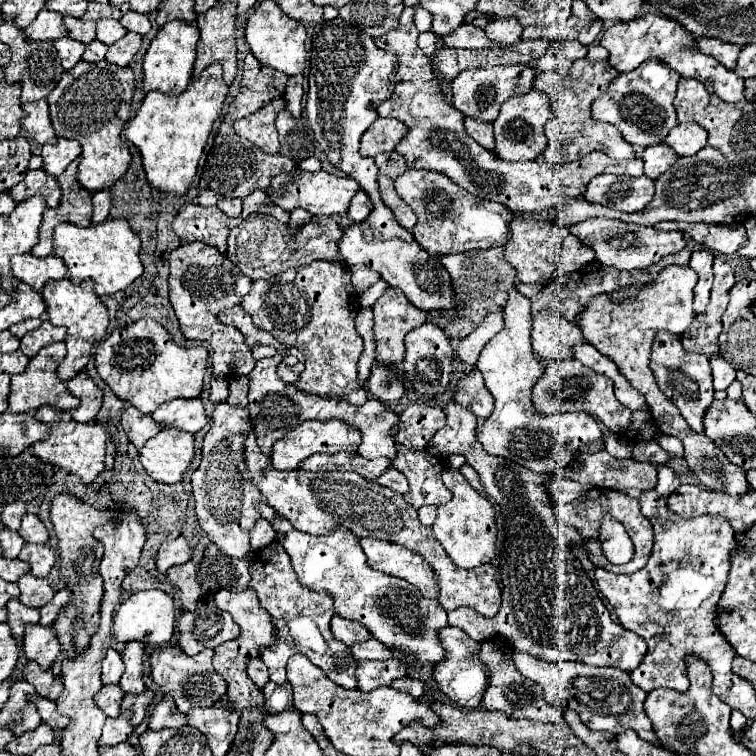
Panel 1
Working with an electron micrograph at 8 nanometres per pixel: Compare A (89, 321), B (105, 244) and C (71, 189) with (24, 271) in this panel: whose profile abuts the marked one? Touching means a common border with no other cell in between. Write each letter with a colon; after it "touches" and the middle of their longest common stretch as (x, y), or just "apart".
A: touches (52, 280)
B: touches (62, 262)
C: touches (39, 257)

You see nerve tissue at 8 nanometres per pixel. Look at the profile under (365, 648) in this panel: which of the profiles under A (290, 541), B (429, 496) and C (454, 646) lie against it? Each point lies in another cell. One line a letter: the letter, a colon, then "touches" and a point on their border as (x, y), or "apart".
A: touches (381, 642)
B: apart
C: apart

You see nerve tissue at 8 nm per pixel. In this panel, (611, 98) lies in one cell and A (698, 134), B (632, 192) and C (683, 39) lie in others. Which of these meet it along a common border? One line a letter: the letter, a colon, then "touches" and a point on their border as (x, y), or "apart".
A: touches (669, 131)
B: apart
C: touches (655, 59)

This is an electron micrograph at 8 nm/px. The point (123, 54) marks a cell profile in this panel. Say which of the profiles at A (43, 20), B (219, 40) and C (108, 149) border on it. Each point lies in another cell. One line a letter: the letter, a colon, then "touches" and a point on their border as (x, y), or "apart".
A: apart
B: apart
C: touches (114, 63)

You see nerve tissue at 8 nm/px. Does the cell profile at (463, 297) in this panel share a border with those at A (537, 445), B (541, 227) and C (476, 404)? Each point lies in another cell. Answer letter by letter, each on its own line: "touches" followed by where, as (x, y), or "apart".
A: touches (507, 296)
B: touches (510, 263)
C: apart

